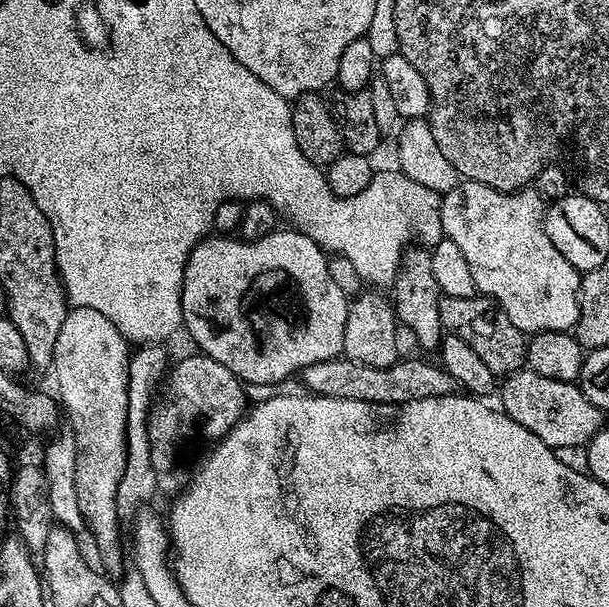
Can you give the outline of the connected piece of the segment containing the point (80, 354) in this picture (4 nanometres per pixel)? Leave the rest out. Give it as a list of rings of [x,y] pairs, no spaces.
[[[72,307],[65,315],[59,328],[58,339],[55,342],[51,374],[55,376],[58,401],[69,416],[72,440],[76,444],[74,454],[74,470],[76,472],[76,502],[83,516],[86,529],[90,530],[97,554],[101,560],[100,567],[111,578],[120,577],[125,570],[123,566],[123,550],[119,523],[121,517],[116,506],[116,494],[119,482],[126,468],[126,420],[128,410],[128,374],[131,346],[115,328],[113,321],[98,312],[95,308]]]

